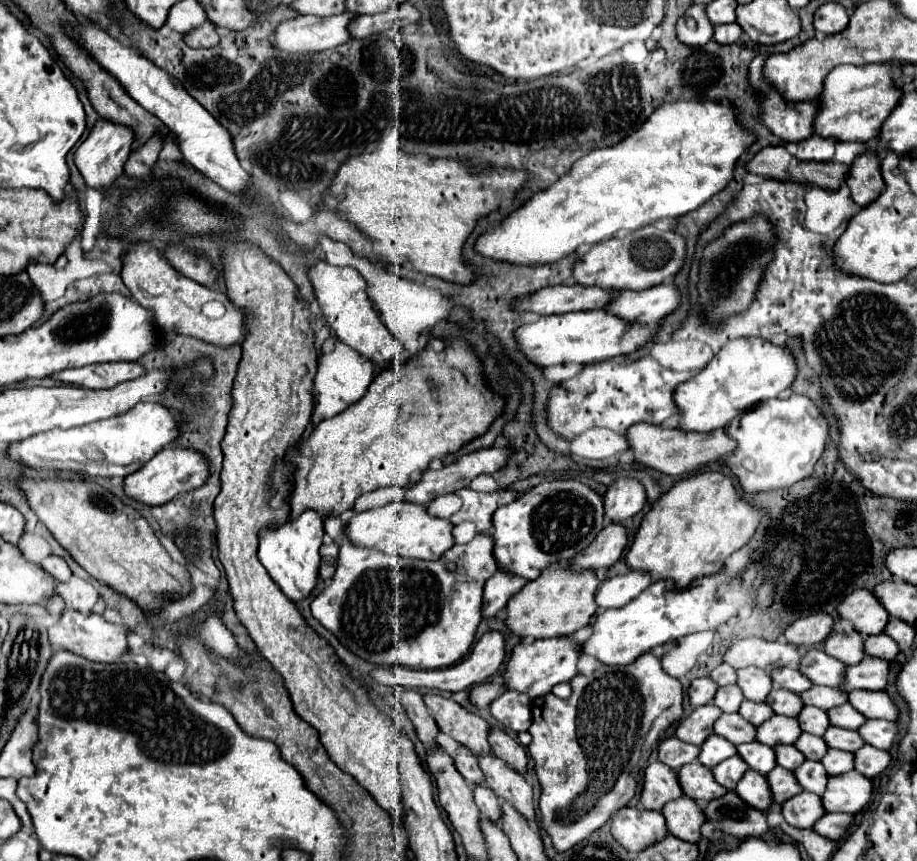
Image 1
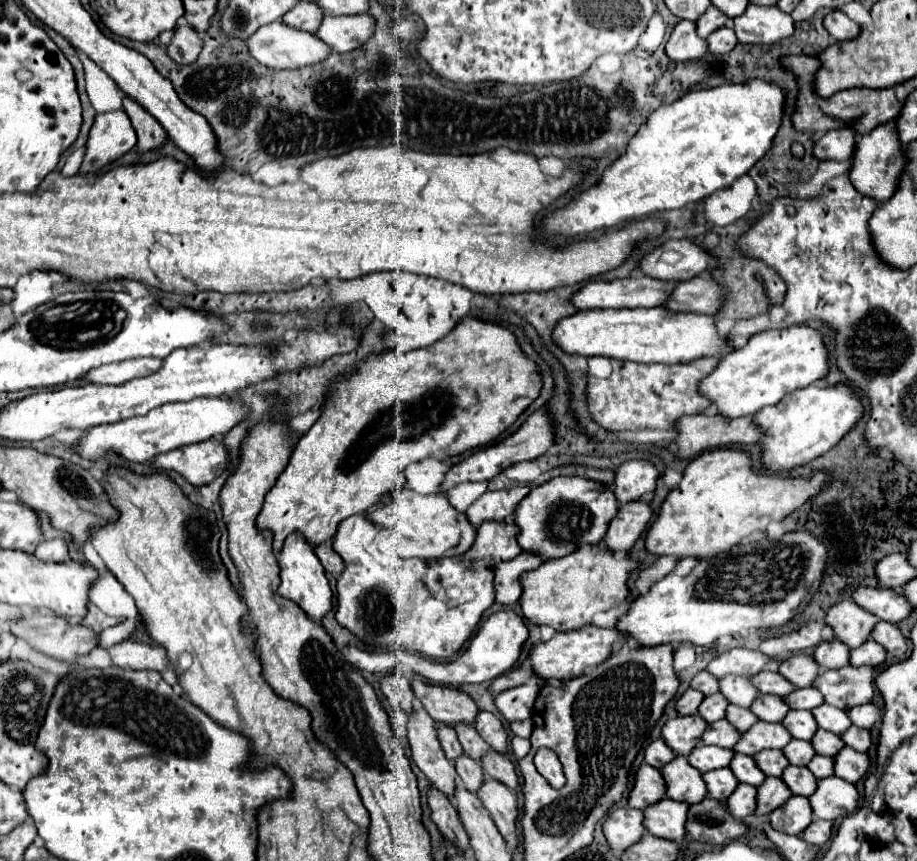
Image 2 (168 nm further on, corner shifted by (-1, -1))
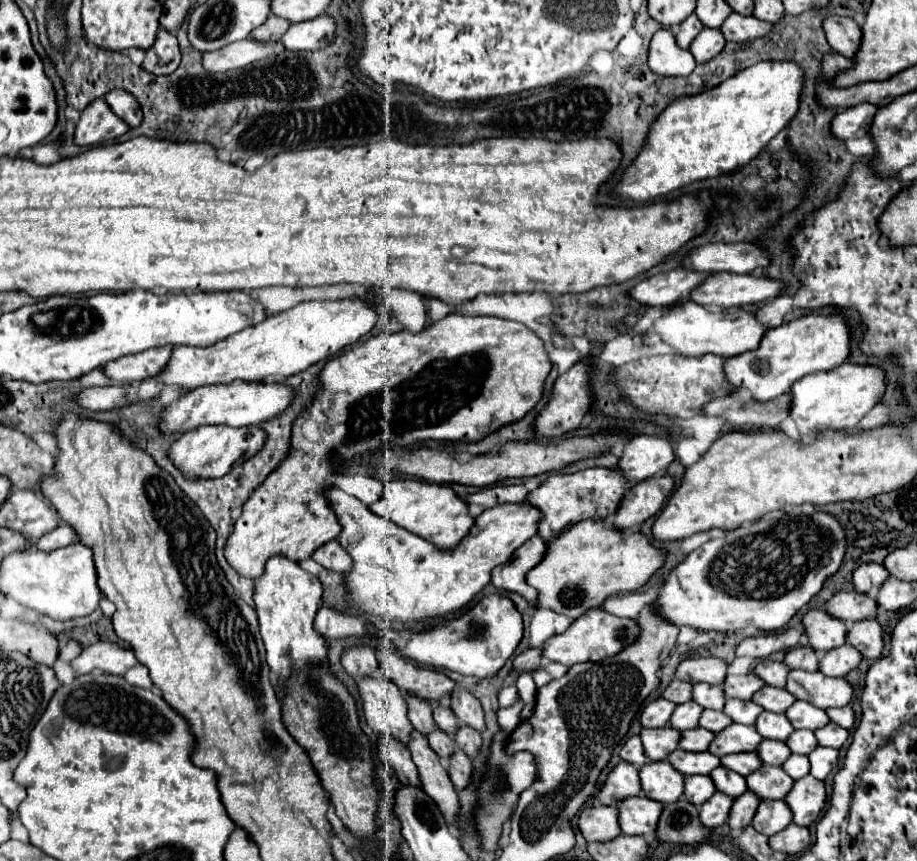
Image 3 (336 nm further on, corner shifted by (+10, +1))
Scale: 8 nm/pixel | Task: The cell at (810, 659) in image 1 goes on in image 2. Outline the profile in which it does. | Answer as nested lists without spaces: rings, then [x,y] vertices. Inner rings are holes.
[[[796,654],[780,664],[780,674],[798,688],[812,686],[820,672],[820,664],[810,654]]]

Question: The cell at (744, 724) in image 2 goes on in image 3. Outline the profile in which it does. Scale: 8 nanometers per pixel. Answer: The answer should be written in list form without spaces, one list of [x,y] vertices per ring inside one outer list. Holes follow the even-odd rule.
[[[705,710],[699,718],[699,726],[713,732],[713,734],[725,730],[729,724],[731,724],[729,716],[725,716],[723,712],[717,712],[717,710]]]

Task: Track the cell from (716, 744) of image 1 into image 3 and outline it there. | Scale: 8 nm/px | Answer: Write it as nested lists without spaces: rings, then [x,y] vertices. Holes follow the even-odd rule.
[[[677,748],[675,752],[669,754],[667,762],[677,768],[683,776],[693,776],[693,774],[709,774],[713,768],[719,766],[719,758],[709,754],[709,752],[685,752]]]

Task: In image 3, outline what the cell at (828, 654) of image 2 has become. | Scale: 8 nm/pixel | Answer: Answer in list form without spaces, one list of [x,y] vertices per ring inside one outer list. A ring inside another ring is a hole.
[[[803,646],[803,648],[793,648],[785,654],[783,664],[787,664],[791,670],[805,670],[805,672],[815,672],[819,664],[819,656],[813,652],[813,648]]]

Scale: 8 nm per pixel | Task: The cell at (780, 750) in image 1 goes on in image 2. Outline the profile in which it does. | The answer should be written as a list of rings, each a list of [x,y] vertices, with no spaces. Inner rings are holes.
[[[762,750],[754,758],[766,776],[782,776],[784,768],[790,764],[782,750]]]

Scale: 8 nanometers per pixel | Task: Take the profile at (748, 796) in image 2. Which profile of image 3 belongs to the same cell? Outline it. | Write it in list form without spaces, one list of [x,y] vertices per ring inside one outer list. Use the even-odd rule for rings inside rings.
[[[715,792],[707,802],[701,804],[701,810],[699,810],[701,824],[709,830],[725,824],[727,816],[729,816],[729,804],[731,802],[733,800],[729,800],[729,796],[721,796],[721,792]]]

